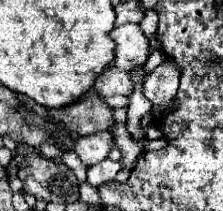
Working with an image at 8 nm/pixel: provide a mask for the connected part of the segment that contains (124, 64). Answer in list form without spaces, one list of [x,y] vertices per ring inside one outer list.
[[[122,24],[110,32],[116,48],[114,48],[114,64],[120,70],[132,70],[136,66],[144,66],[150,56],[150,44],[144,36],[140,24]]]

